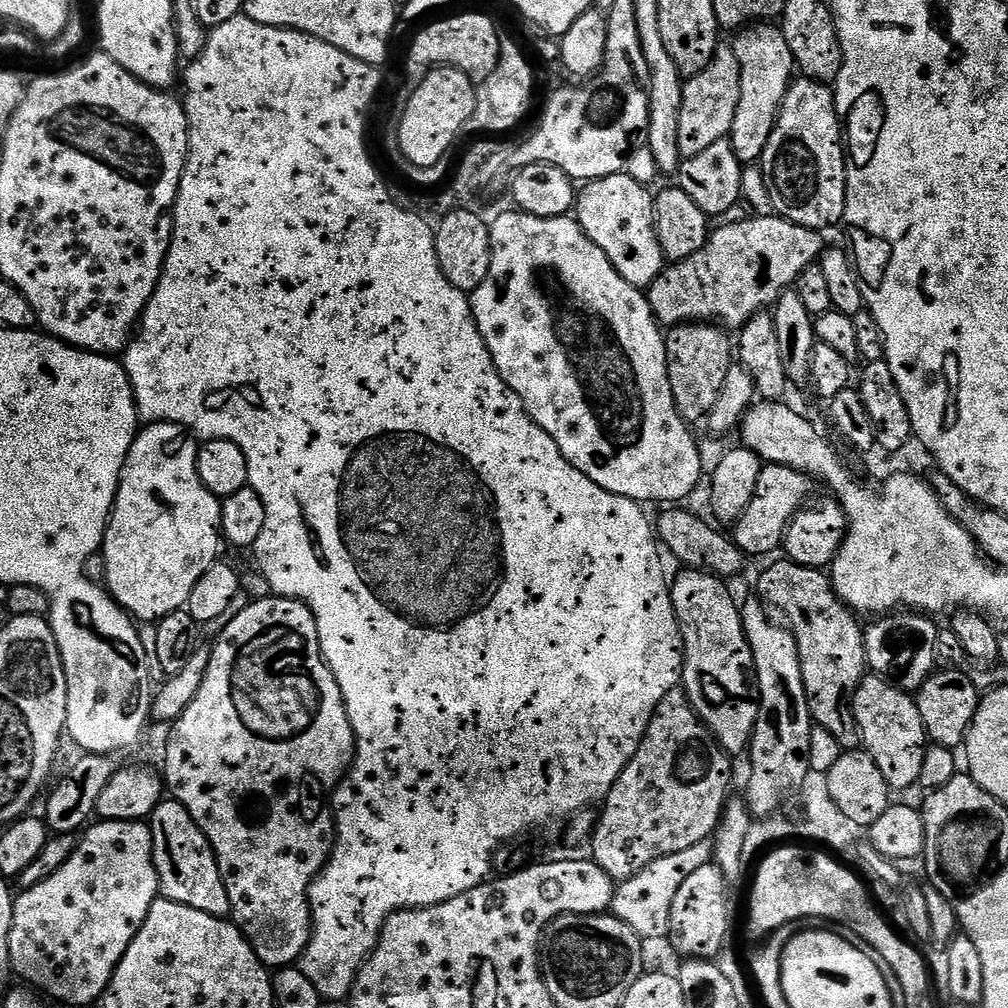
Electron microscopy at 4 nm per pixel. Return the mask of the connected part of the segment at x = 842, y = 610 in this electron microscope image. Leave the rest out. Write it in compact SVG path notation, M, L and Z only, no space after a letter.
M773 559L773 564L757 578L756 588L773 609L776 607L785 616L787 627L792 629L813 721L825 728L842 750L859 749L862 741L852 713L852 699L866 675L864 628L856 621L857 613L843 604L832 589L827 571L779 559Z

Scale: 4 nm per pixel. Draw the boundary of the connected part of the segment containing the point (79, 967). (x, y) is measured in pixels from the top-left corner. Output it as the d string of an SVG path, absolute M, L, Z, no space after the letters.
M100 820L93 823L83 836L72 857L58 871L38 882L38 886L23 889L15 897L8 949L13 973L21 976L25 985L43 994L49 1001L92 1006L108 988L118 962L122 962L130 942L134 942L142 922L146 922L150 906L158 899L160 879L156 877L152 861L152 829L147 823L139 820Z

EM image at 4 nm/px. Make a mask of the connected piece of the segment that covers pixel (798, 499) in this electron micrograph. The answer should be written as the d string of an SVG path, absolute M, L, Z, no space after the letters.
M764 464L758 474L758 486L754 486L754 498L750 506L734 525L734 539L745 557L768 556L779 549L784 542L784 532L788 523L801 508L809 503L813 481L804 473L781 464Z

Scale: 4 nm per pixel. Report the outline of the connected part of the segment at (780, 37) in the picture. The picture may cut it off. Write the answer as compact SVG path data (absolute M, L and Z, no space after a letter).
M757 22L745 27L737 36L740 37L731 41L730 47L742 70L742 96L738 98L738 114L734 114L730 139L741 165L749 166L759 161L766 150L766 142L770 142L786 90L794 79L796 63L790 54L790 46L786 46L784 33L775 23Z

